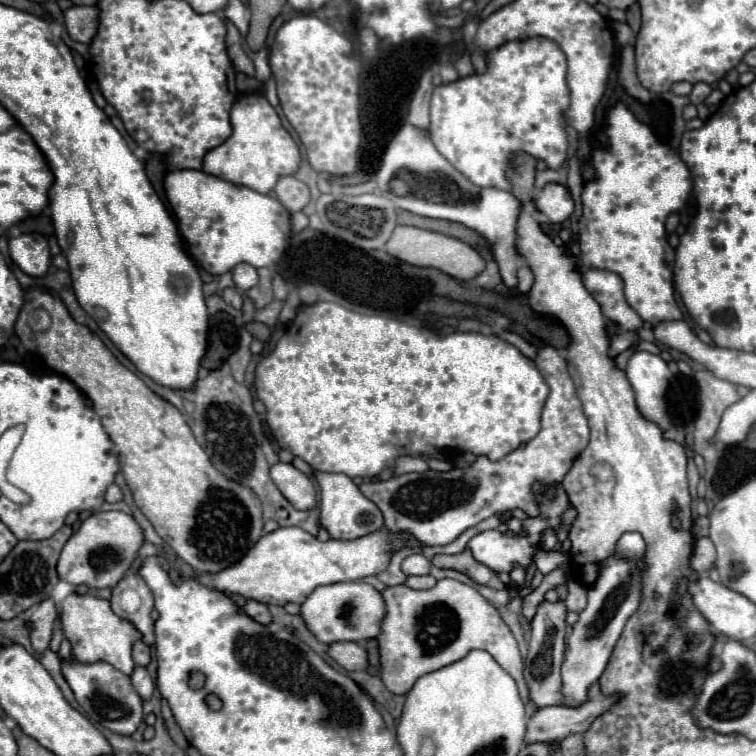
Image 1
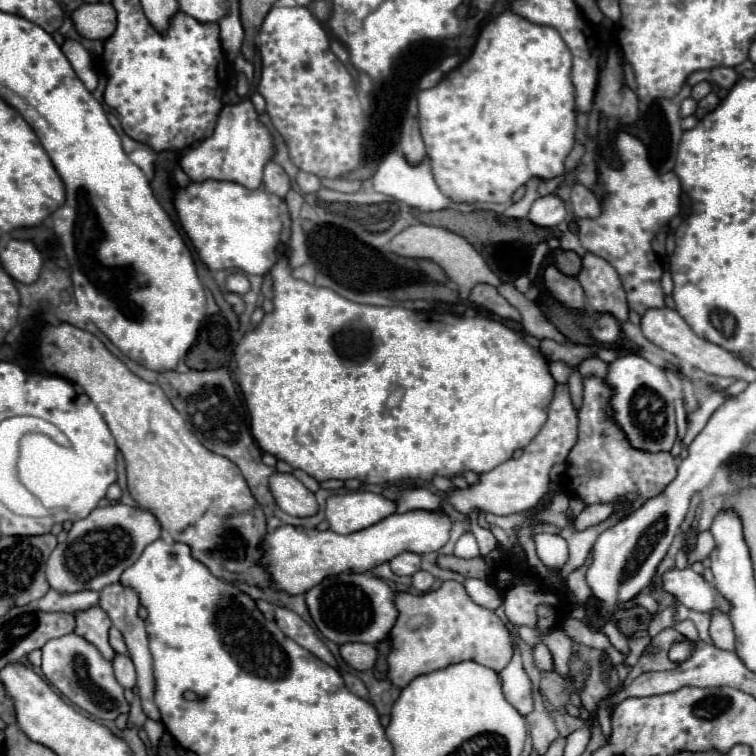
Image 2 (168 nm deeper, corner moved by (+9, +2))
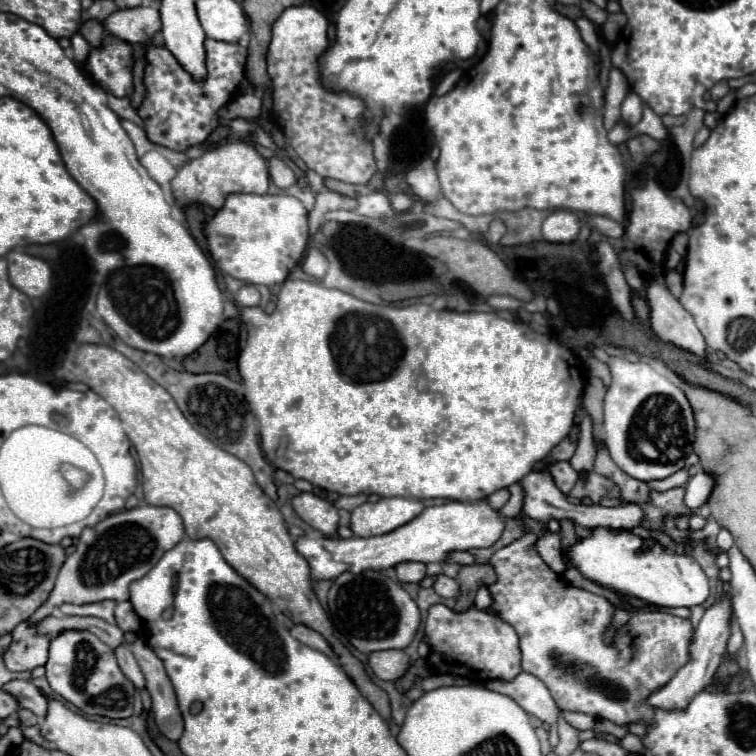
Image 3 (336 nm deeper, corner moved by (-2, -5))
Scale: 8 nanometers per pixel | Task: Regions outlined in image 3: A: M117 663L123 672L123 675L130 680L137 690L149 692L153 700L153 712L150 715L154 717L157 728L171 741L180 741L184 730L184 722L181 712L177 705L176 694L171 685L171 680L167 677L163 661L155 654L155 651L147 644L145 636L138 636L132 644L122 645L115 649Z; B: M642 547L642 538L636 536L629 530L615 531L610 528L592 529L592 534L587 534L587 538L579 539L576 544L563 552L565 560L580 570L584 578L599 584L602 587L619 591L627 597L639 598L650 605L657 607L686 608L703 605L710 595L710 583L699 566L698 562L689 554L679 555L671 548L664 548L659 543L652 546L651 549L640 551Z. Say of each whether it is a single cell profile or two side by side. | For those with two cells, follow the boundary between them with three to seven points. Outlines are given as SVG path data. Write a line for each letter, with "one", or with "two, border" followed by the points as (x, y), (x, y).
A: two, border (128, 645), (127, 647), (134, 655), (134, 659), (145, 680), (145, 691)
B: one

